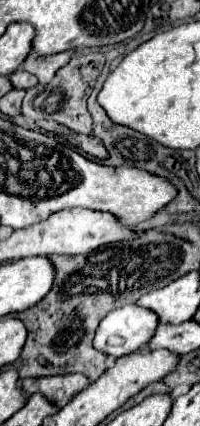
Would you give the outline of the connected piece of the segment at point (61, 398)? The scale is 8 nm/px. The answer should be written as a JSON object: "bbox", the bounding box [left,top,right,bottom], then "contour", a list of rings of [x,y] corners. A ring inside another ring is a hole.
{"bbox":[23,374,89,408],"contour":[[[65,374],[65,376],[43,376],[43,378],[27,378],[23,380],[23,390],[27,396],[41,392],[55,406],[63,408],[77,392],[89,386],[87,376],[83,374]]]}

